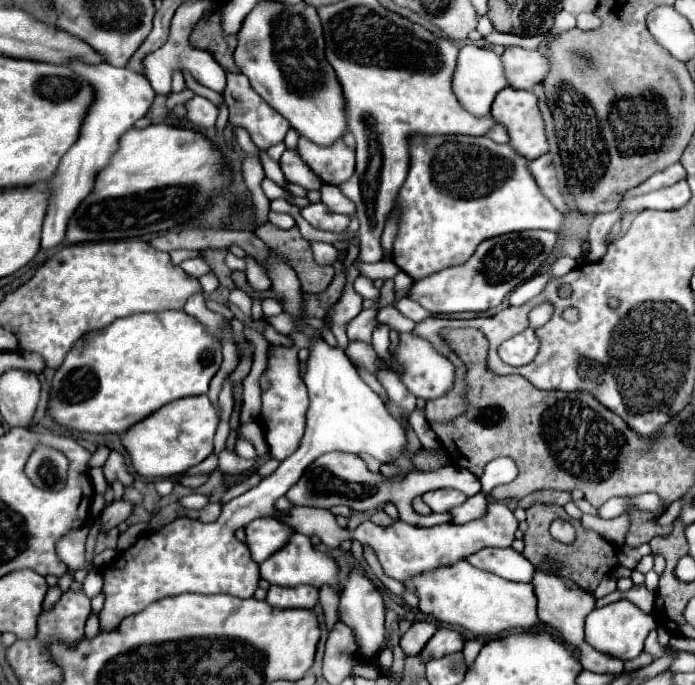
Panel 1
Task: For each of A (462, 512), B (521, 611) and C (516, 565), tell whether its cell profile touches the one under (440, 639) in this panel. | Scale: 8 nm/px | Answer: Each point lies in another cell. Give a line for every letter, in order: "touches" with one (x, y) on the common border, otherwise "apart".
A: apart
B: touches (451, 626)
C: apart

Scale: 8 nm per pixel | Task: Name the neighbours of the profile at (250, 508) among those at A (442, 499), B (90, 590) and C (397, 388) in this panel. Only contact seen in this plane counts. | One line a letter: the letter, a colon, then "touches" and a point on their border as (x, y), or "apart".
A: apart
B: touches (102, 580)
C: touches (392, 414)

